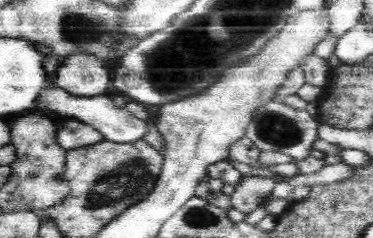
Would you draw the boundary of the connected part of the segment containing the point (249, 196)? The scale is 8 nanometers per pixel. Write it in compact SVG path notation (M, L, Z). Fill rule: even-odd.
M244 176L240 179L236 191L231 195L231 205L234 209L245 213L252 213L261 201L273 192L277 181L264 181L260 176Z

